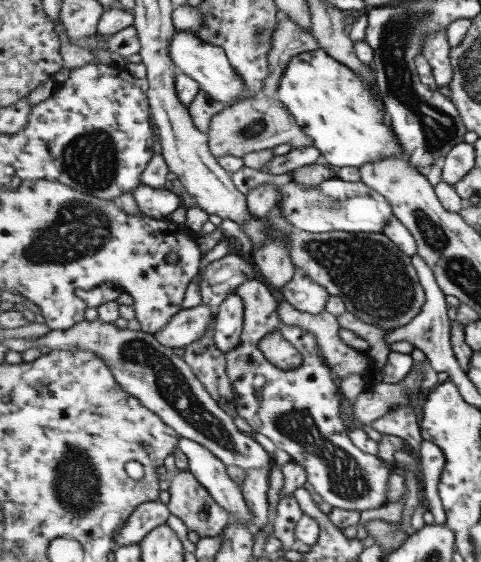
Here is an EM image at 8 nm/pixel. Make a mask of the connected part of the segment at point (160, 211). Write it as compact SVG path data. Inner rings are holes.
M143 184L133 192L133 195L141 212L158 219L170 218L183 204L181 195L173 189L155 188L151 185Z

